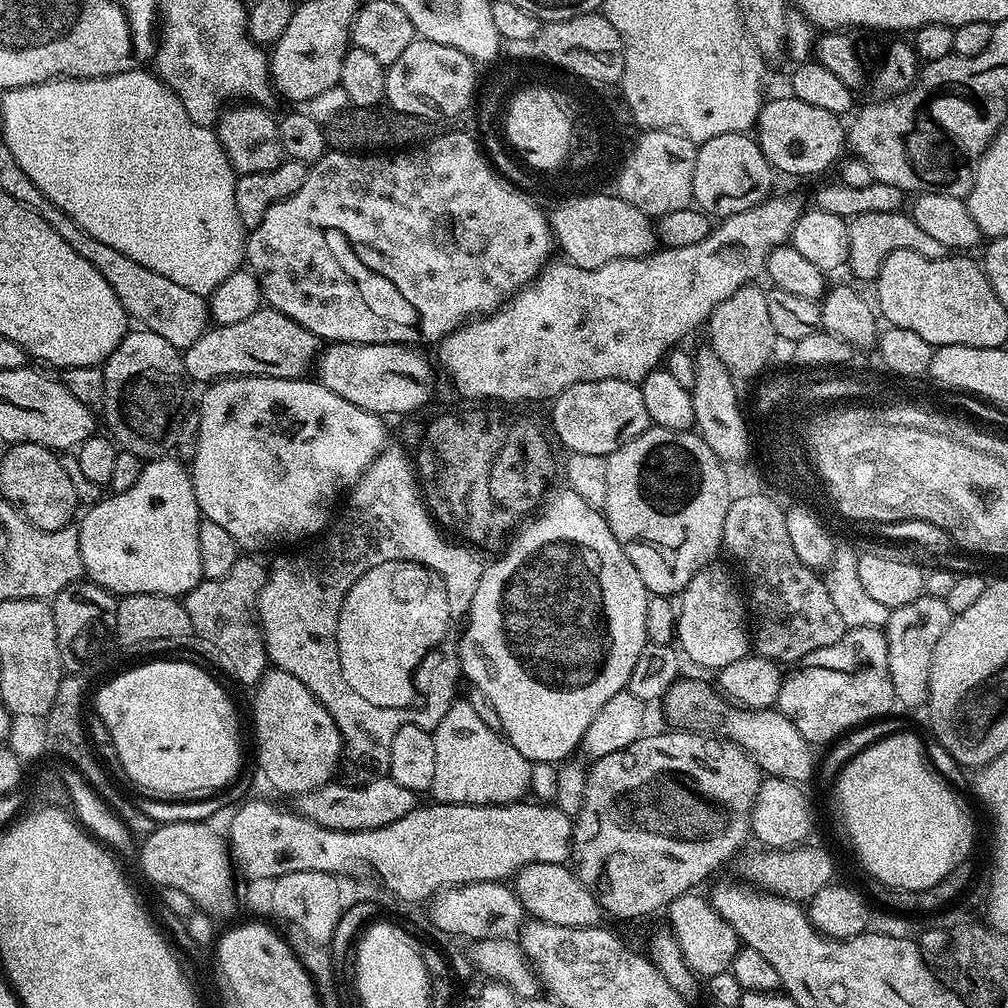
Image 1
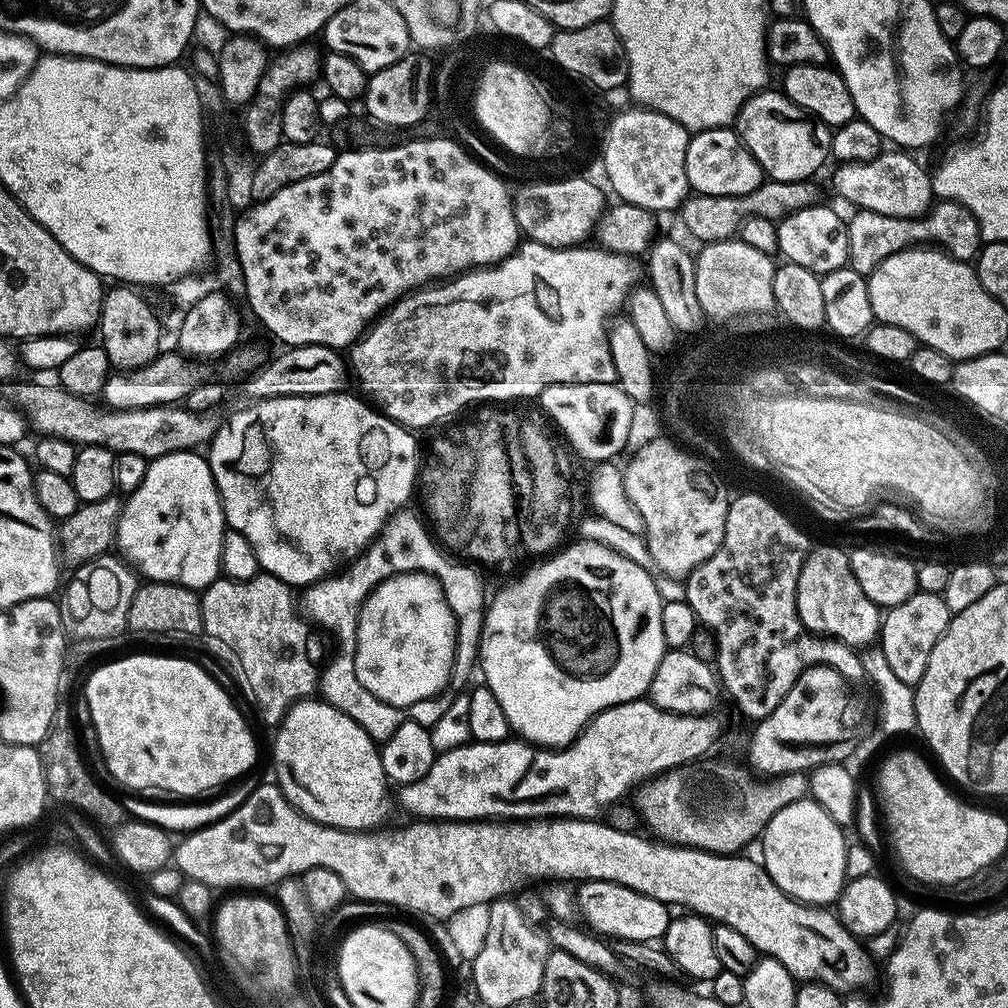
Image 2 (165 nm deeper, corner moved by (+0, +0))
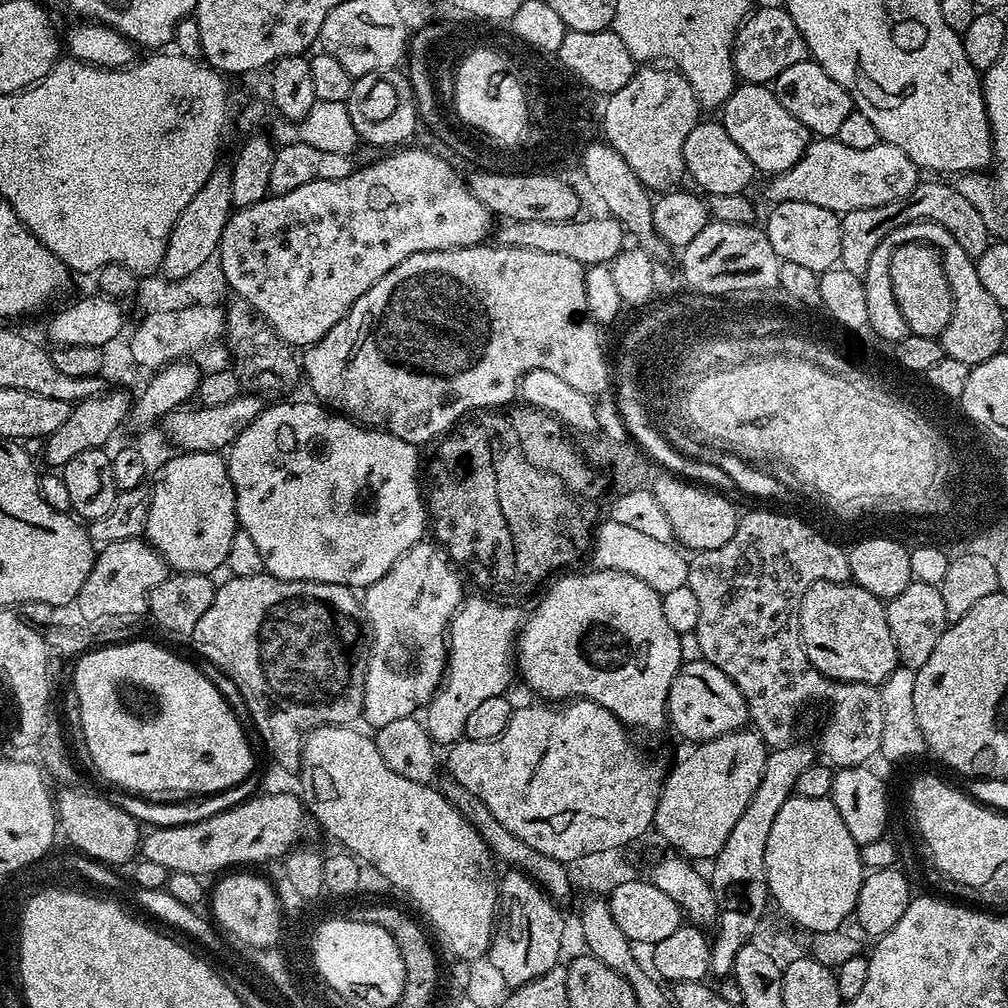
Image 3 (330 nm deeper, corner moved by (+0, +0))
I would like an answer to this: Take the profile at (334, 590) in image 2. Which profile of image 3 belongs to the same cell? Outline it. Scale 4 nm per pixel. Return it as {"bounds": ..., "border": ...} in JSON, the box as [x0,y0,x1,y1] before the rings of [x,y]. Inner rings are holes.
{"bounds":[362,542,460,729],"border":[[[421,542],[406,550],[378,582],[363,589],[362,616],[370,629],[371,643],[373,640],[380,652],[392,652],[400,644],[416,652],[416,665],[409,672],[395,668],[388,660],[376,660],[373,664],[371,661],[367,665],[362,720],[369,724],[369,729],[381,728],[398,718],[416,716],[434,699],[448,668],[448,626],[460,607],[457,599],[452,565],[432,542]]]}

